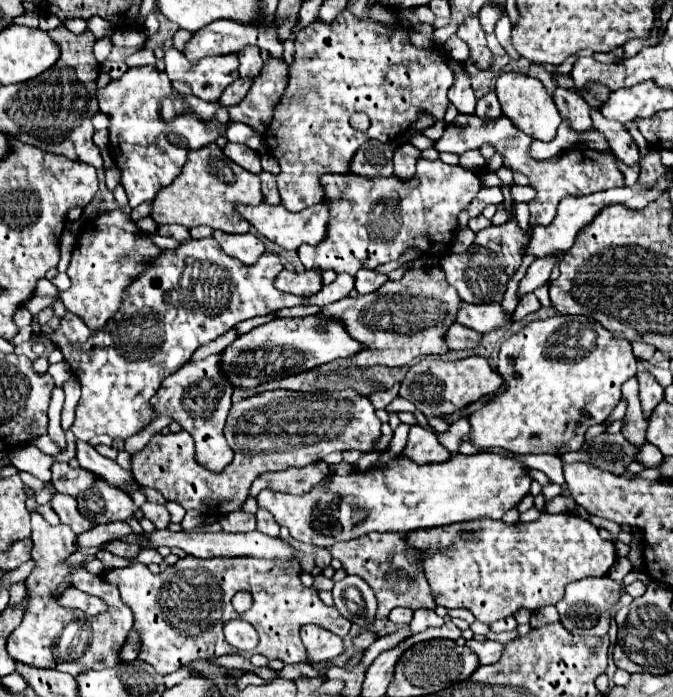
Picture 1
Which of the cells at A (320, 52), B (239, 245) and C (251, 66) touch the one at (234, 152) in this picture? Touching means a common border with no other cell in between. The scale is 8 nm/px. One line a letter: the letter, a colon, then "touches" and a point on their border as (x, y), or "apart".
A: touches (260, 163)
B: apart
C: apart

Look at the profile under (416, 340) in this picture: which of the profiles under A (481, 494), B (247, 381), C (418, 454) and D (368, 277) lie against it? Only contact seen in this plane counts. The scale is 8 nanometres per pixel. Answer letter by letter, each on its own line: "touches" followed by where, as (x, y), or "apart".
A: apart
B: touches (347, 331)
C: apart
D: touches (375, 290)

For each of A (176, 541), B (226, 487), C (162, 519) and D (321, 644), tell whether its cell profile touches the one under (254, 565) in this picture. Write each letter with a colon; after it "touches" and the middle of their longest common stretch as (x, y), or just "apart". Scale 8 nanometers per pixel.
A: touches (240, 555)
B: apart
C: apart
D: touches (323, 629)

